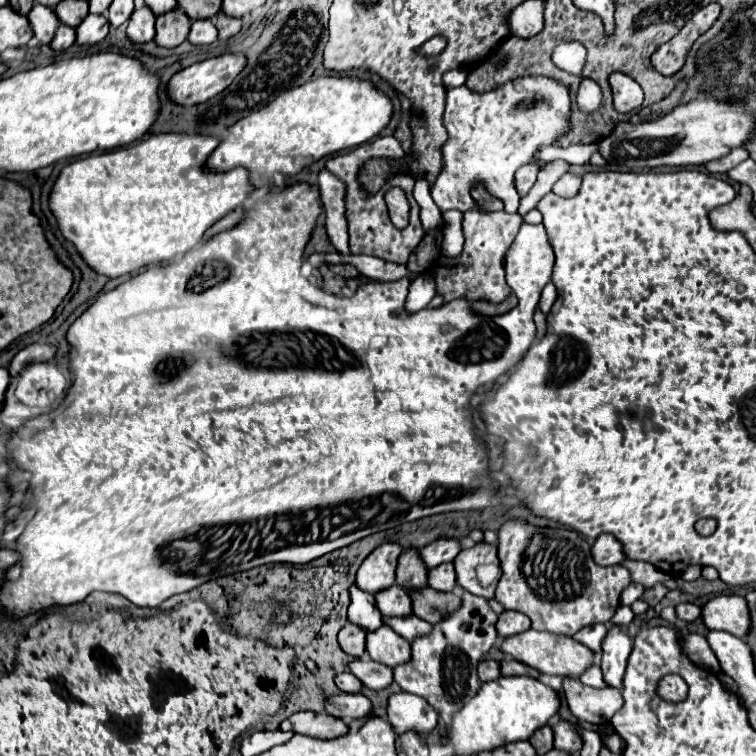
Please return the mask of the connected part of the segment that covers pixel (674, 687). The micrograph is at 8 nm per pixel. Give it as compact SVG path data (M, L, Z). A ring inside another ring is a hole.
M664 676L658 694L668 702L680 702L686 698L686 682L680 676Z

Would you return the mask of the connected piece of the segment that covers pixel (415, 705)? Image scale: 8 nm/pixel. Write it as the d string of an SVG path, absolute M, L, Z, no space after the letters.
M396 692L388 698L388 722L394 726L396 734L414 730L418 734L432 732L436 728L436 710L410 692Z

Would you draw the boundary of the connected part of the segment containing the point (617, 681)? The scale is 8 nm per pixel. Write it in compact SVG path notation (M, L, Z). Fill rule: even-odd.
M612 626L602 644L602 674L606 686L622 690L626 660L632 652L632 638L626 626Z

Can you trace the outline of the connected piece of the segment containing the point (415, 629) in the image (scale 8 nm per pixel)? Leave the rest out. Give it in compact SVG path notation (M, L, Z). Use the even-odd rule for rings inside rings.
M410 614L410 616L400 616L400 618L394 618L394 616L384 616L384 624L388 624L394 632L398 632L400 636L404 636L406 640L414 640L416 636L422 636L422 634L428 634L430 632L430 624L420 620L418 616Z

